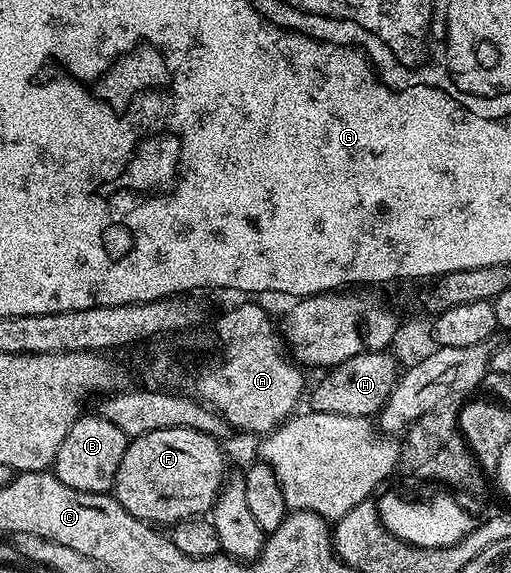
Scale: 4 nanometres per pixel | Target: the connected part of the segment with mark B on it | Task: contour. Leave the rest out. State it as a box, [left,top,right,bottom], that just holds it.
[52,415,128,492]

